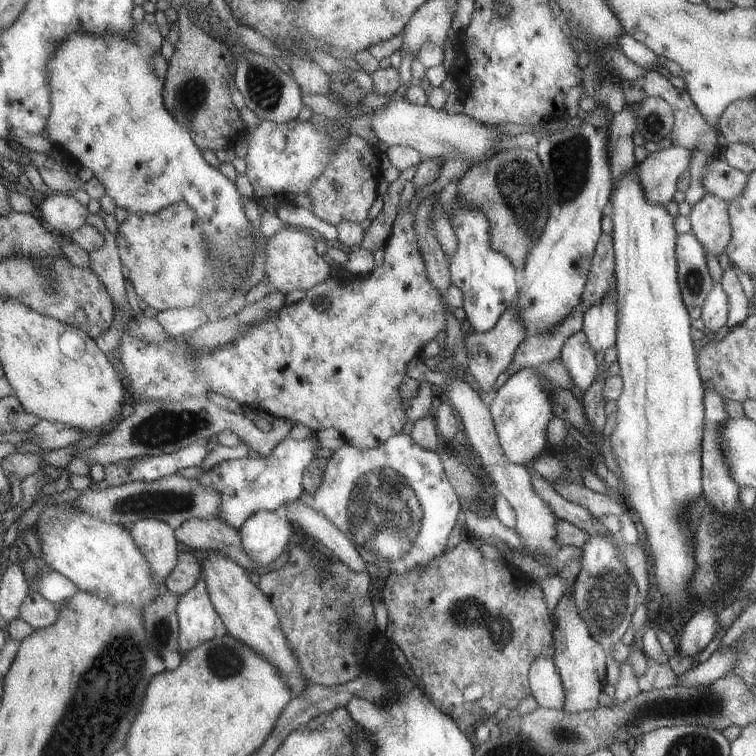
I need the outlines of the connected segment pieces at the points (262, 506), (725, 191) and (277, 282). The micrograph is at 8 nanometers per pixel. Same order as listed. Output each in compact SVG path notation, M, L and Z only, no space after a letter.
M310 437L286 438L266 458L248 456L239 460L224 460L206 470L198 480L220 492L223 507L217 518L239 530L256 512L281 511L284 504L303 495L305 489L302 485L302 476L311 466L312 460L317 457L315 452L318 448L322 448L318 438L315 441Z
M720 154L713 156L711 164L704 170L702 184L707 194L714 194L722 200L735 200L747 187L750 177L733 168Z
M285 226L278 230L272 238L268 238L265 248L266 275L264 280L270 282L272 290L280 290L284 292L284 296L296 288L302 288L308 292L322 280L327 280L330 272L335 272L330 270L330 266L316 254L314 246L316 246L316 240L308 232L298 230L298 227L295 226Z

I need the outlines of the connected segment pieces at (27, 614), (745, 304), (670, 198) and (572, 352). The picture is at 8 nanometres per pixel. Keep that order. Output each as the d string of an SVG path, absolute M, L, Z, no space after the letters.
M29 592L20 604L19 618L34 629L44 629L56 622L60 605L48 602L36 592Z
M732 266L723 271L721 282L728 298L728 316L725 326L732 328L745 322L750 304Z
M672 145L650 153L638 166L642 186L652 204L674 203L680 175L690 168L692 150Z
M581 330L568 336L561 349L560 360L567 366L572 383L586 391L597 378L597 363L600 357L588 344L586 334Z

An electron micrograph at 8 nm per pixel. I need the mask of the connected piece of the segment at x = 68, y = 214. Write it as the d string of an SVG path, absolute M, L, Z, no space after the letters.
M50 194L39 202L41 219L59 235L69 236L80 226L88 224L89 209L76 198L66 194Z

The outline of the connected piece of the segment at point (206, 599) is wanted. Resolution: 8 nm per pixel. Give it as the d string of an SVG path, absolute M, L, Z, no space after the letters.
M203 576L191 591L180 595L176 613L179 619L178 653L182 656L216 637L221 619L214 608Z

